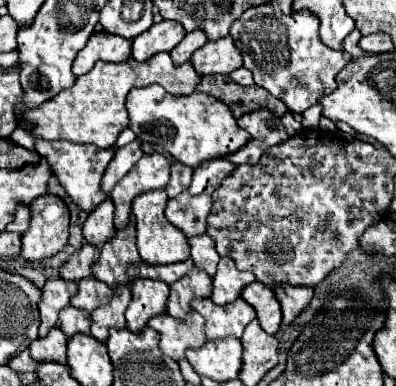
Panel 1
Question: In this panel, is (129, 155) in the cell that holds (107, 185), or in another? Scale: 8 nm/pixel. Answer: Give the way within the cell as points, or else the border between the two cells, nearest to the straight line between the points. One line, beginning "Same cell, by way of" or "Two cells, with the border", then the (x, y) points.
Same cell, by way of (112, 168)

